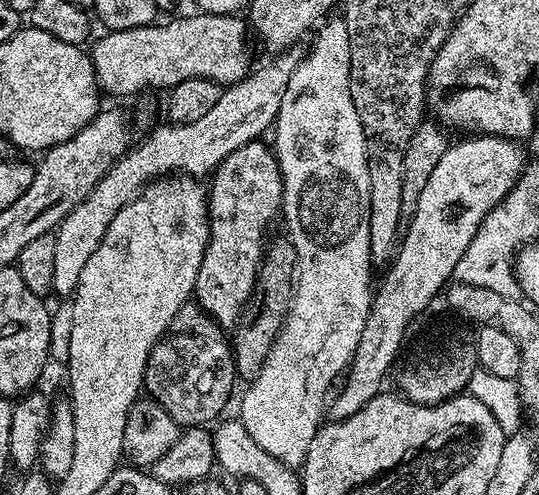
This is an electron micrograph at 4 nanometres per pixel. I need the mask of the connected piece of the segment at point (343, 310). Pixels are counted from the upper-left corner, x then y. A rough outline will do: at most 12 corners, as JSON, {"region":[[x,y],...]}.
{"region":[[348,31],[290,74],[288,317],[238,418],[303,465],[374,295]]}

